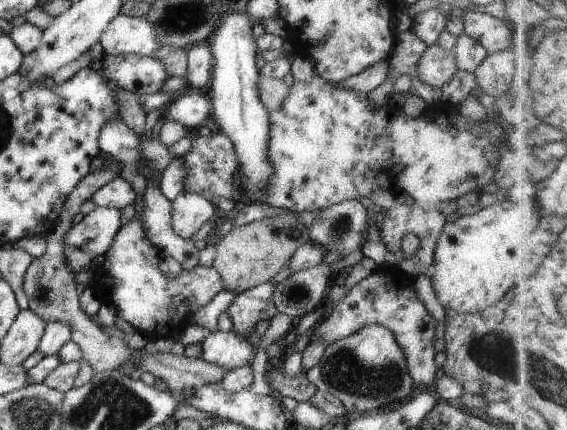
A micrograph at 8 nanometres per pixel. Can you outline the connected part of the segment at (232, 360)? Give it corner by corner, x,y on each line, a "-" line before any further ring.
220,329
207,332
209,335
202,340
204,345
202,358
230,370
252,364
256,354
253,340
243,340
243,337

